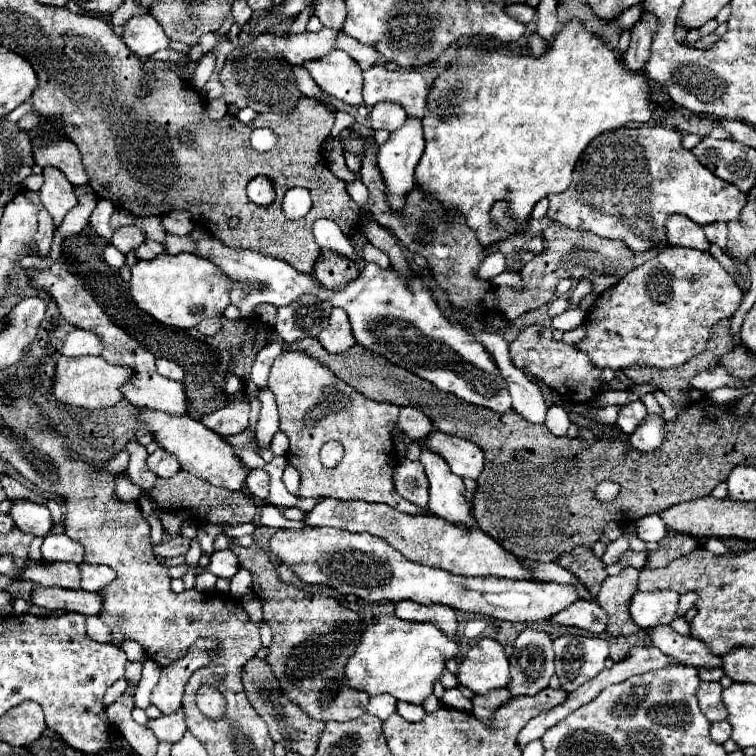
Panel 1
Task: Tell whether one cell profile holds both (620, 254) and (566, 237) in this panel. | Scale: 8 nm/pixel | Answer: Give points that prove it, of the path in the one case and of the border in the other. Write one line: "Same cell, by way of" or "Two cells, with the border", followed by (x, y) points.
Same cell, by way of (593, 246)

